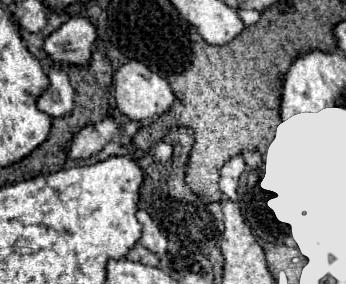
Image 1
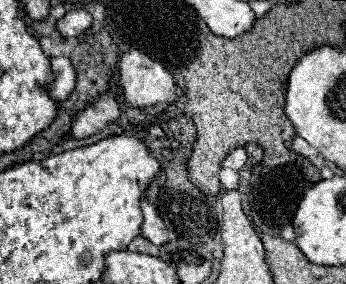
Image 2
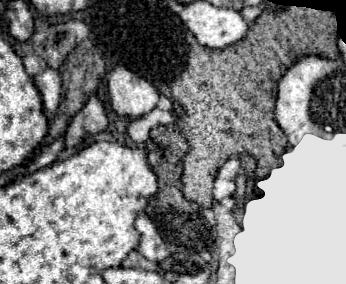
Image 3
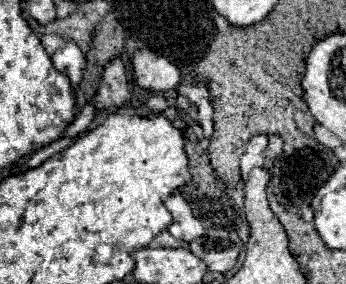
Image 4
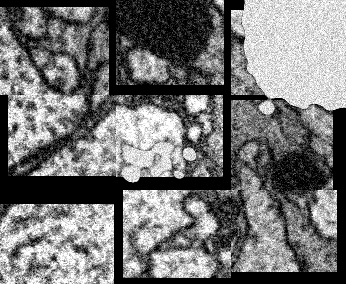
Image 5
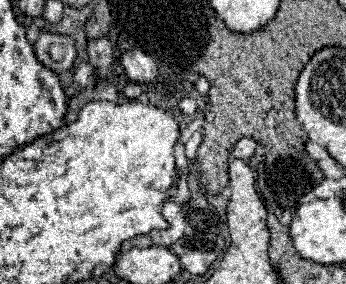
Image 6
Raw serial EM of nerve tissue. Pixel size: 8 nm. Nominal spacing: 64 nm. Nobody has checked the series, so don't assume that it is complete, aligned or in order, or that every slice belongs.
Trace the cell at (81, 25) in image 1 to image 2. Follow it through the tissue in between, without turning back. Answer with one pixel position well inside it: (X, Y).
(72, 26)

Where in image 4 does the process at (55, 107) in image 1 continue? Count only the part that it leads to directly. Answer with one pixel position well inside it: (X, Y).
(71, 63)

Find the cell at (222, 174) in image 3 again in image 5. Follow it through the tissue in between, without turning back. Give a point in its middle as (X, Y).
(248, 154)

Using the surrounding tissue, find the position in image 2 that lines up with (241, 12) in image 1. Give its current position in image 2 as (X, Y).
(246, 3)

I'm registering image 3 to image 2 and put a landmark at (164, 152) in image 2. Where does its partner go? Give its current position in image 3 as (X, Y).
(153, 164)

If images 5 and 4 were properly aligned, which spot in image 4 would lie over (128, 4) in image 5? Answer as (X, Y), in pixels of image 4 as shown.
(137, 9)

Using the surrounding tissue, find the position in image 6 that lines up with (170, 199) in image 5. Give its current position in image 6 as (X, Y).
(135, 196)

